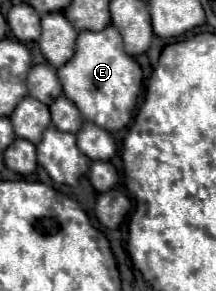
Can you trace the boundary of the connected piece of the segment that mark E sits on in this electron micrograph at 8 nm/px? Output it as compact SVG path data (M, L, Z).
M113 25L97 33L81 31L73 59L67 61L57 75L61 79L65 97L77 105L87 121L101 125L105 131L119 131L131 121L143 73L139 63L123 51L123 39Z

